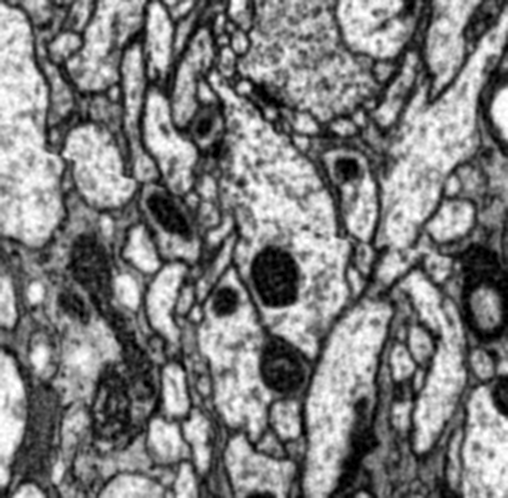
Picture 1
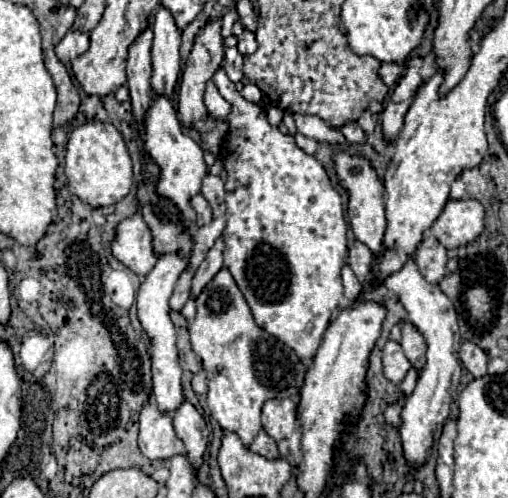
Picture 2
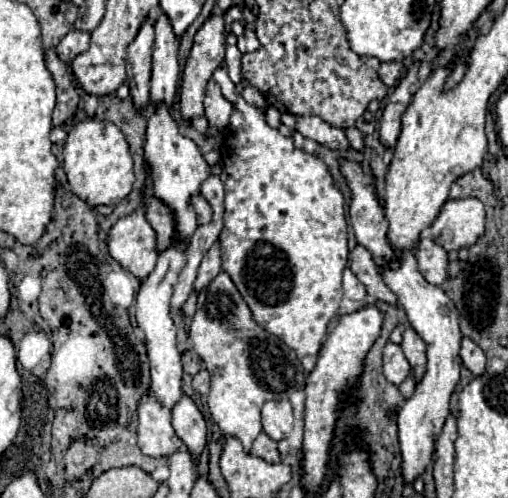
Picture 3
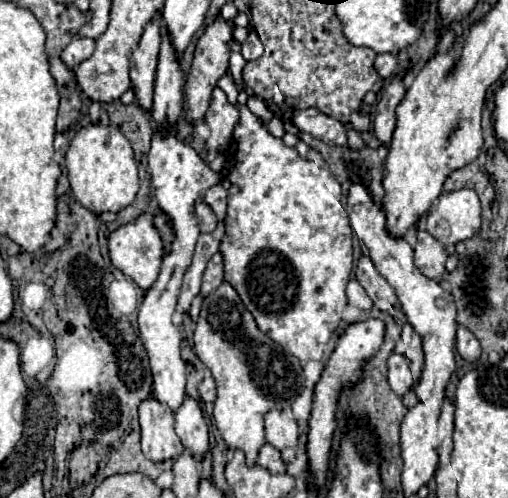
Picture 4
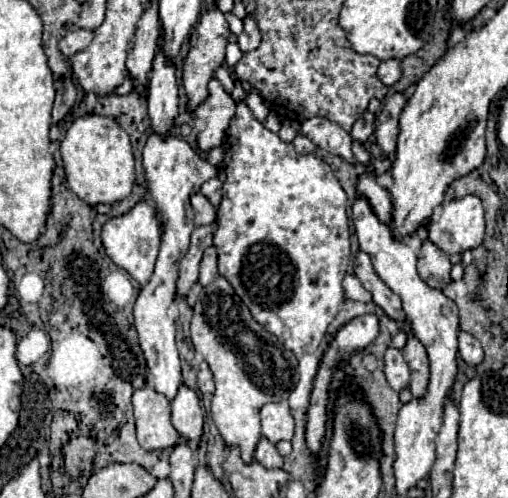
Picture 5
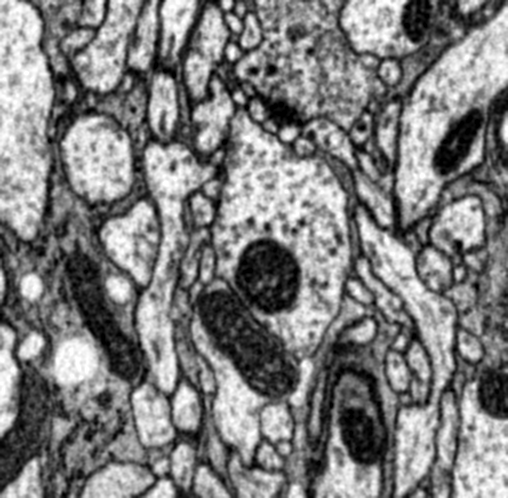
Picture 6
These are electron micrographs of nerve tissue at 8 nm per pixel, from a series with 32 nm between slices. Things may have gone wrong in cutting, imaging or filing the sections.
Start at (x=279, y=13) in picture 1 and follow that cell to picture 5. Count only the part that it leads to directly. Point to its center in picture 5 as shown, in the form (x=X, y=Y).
(x=305, y=69)

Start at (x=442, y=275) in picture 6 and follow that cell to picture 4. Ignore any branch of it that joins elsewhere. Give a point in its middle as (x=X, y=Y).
(x=430, y=257)

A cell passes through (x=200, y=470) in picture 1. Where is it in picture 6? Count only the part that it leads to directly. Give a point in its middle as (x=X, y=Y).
(x=187, y=408)

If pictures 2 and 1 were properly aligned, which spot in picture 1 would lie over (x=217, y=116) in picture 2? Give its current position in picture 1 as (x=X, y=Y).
(x=210, y=114)

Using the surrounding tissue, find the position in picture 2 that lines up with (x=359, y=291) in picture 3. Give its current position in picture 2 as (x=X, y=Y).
(x=359, y=291)

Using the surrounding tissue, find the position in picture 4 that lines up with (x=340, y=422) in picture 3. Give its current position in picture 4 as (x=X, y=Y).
(x=344, y=430)

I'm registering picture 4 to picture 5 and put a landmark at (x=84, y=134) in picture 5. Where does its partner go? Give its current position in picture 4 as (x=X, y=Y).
(x=88, y=142)

